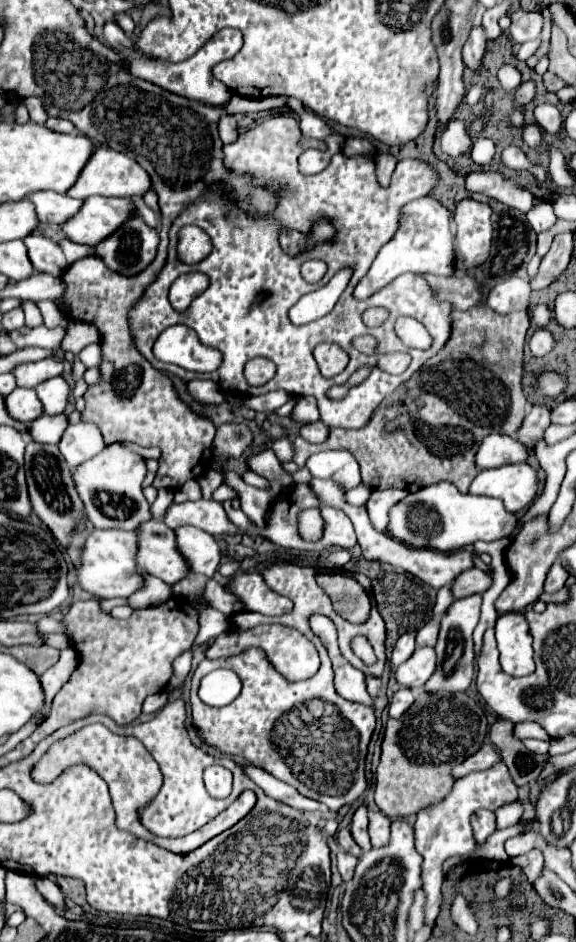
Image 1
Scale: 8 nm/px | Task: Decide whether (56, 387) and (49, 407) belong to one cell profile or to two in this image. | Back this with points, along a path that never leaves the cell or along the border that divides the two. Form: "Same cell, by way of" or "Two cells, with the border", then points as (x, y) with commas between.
Same cell, by way of (55, 397)

